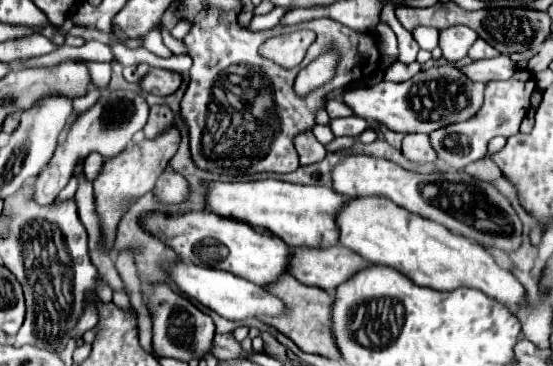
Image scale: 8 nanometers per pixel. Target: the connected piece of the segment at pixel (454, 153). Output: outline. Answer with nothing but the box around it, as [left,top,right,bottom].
[429,69,537,169]

